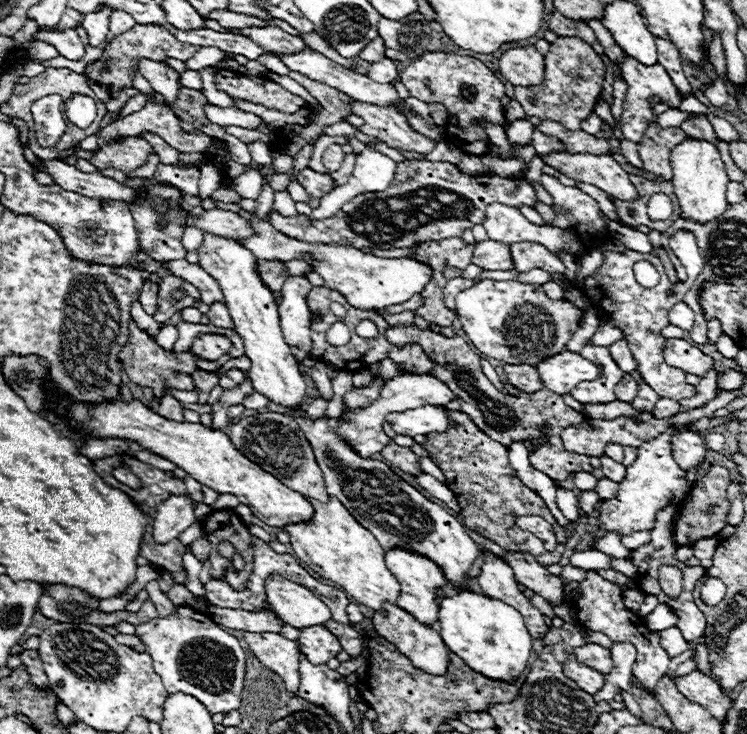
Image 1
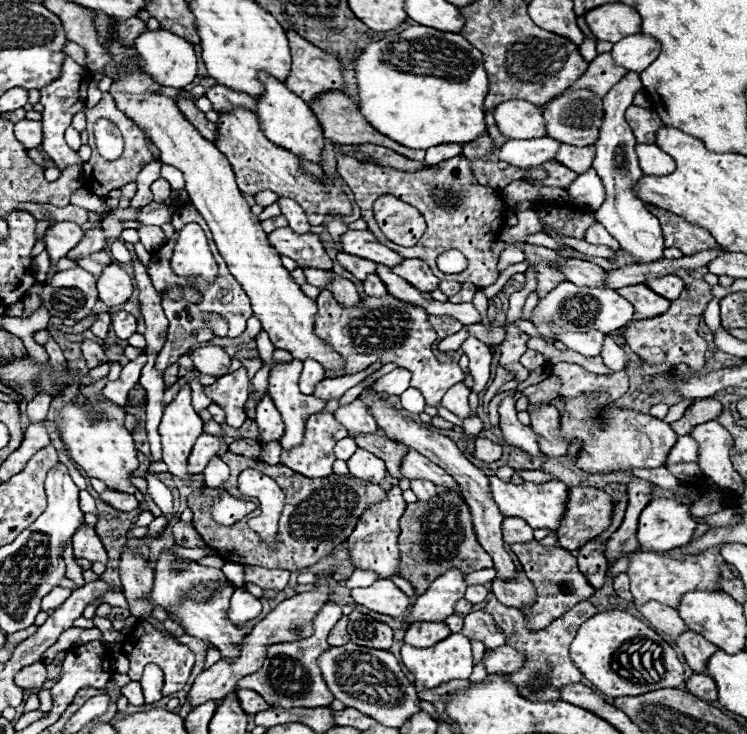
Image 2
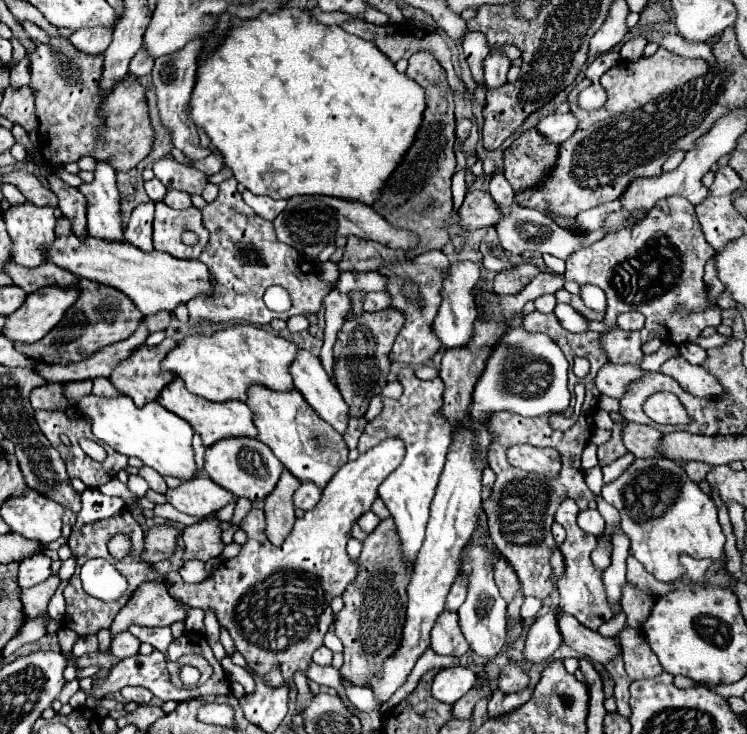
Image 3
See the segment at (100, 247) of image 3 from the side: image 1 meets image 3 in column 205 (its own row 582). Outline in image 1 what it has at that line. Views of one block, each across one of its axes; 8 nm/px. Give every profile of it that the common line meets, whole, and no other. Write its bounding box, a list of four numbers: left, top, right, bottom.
[266,574,330,630]

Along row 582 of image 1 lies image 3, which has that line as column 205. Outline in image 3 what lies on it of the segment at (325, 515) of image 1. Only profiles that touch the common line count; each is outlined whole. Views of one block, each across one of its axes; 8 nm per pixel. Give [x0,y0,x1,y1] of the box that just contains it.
[162,326,298,402]

